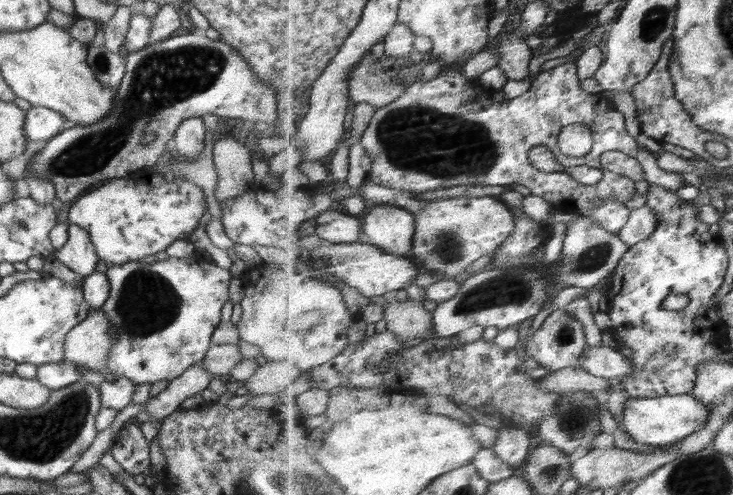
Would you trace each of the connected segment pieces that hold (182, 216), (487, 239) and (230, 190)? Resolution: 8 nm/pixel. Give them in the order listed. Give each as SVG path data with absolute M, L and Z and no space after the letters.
M143 169L124 178L108 180L102 187L82 194L72 204L68 218L72 224L85 228L96 249L98 262L103 261L110 268L118 264L142 261L151 254L162 252L175 240L189 240L206 210L206 195L192 182L174 177L172 184L169 184L164 175L154 173L152 169Z
M498 196L453 198L429 202L422 212L414 212L417 234L411 255L427 272L443 272L445 278L466 277L466 269L482 256L496 252L516 230L514 213Z
M231 135L216 137L213 144L213 164L216 170L214 198L220 204L248 192L254 184L249 150Z

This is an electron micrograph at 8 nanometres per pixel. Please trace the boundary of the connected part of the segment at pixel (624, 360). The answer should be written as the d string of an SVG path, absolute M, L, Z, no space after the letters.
M603 345L587 348L579 366L594 376L609 379L630 376L634 370L631 358L621 354L619 349Z

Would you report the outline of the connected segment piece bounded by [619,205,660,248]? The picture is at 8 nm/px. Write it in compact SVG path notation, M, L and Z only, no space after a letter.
M649 205L632 211L628 224L619 234L631 248L639 242L648 240L660 226L659 214Z

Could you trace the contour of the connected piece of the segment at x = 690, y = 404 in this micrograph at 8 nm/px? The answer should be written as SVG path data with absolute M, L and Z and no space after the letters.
M693 394L656 398L634 397L629 400L625 408L624 432L627 432L636 442L659 447L671 446L688 438L704 428L714 414L714 408L710 408L708 404L703 400L698 400L698 397Z

